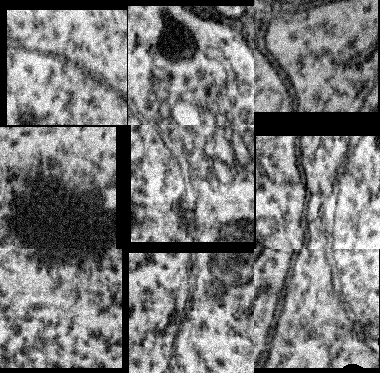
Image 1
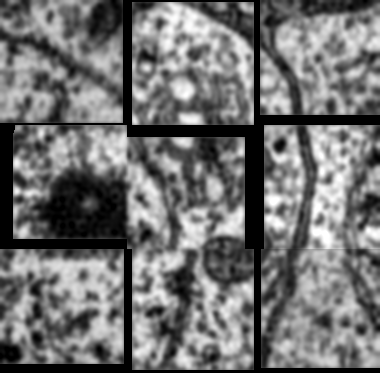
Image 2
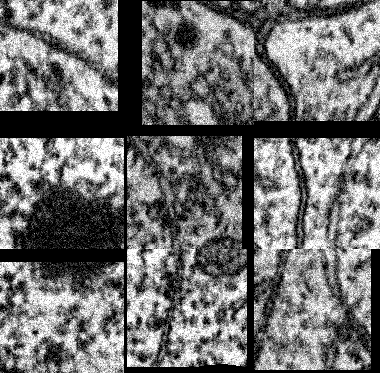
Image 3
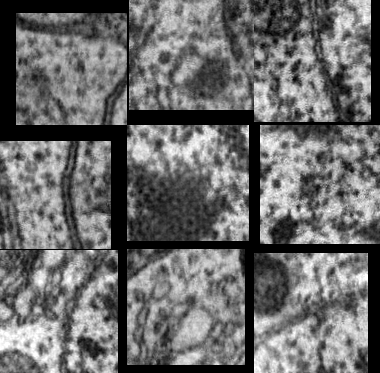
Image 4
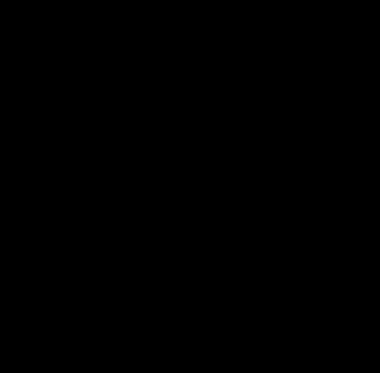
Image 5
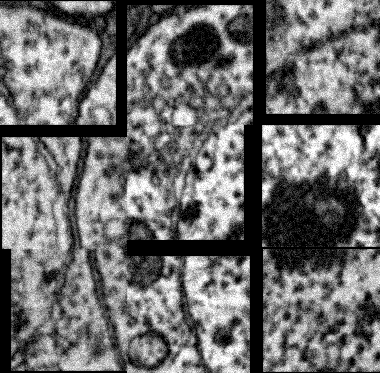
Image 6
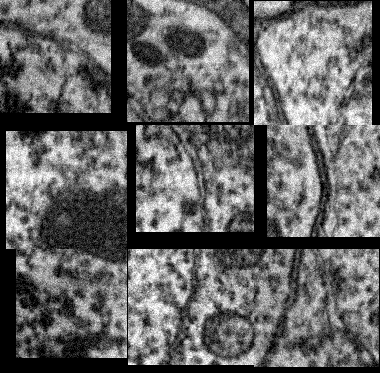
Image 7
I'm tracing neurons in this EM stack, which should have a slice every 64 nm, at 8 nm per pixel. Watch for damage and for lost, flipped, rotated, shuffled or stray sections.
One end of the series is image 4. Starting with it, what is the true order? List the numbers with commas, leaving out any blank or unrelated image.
4, 2, 3, 1, 6, 7

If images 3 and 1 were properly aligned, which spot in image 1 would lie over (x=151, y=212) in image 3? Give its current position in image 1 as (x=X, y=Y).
(x=167, y=194)

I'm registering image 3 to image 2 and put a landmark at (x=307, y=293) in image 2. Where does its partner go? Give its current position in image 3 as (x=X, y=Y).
(x=291, y=296)

